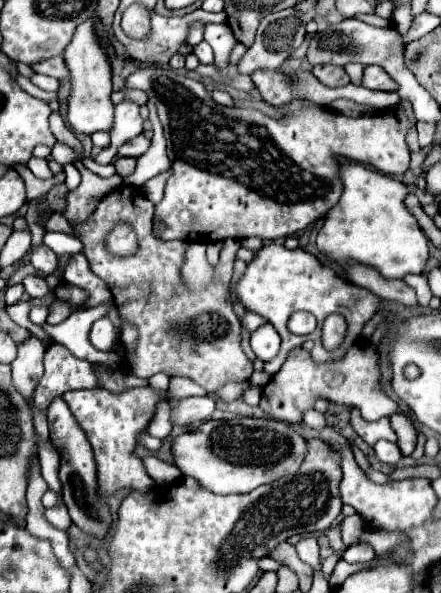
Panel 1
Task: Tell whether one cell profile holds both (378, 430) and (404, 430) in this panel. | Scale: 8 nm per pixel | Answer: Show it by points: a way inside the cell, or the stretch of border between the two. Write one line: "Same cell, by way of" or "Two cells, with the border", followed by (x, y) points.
Two cells, with the border (389, 417), (391, 427), (393, 428), (393, 431), (396, 433), (397, 436), (396, 443)

